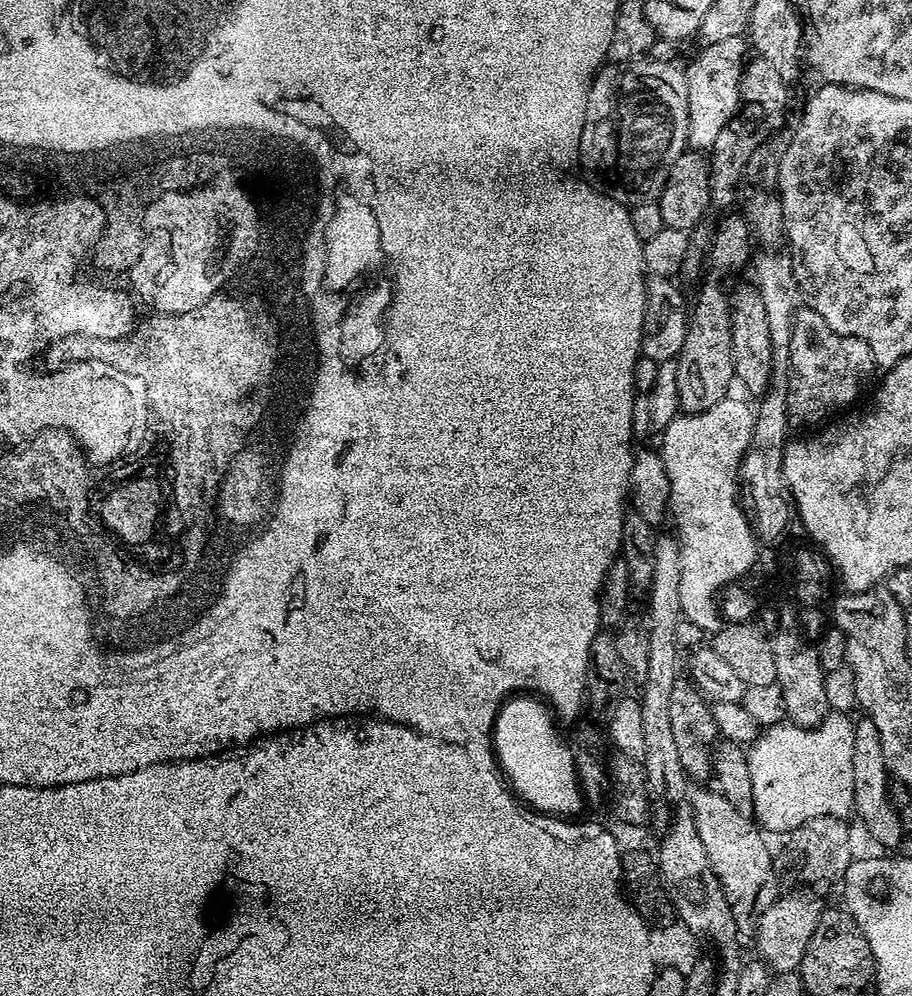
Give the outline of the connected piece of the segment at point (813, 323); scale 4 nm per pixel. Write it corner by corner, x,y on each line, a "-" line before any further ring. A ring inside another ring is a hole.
800,306
792,317
789,366
788,419
793,425
808,428
839,417
843,408
859,398
874,369
874,361
866,344
856,336
837,335
815,310

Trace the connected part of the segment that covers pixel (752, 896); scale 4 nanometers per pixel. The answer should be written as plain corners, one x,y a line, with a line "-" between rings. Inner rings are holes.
708,786
693,787
690,792
694,822
698,826
702,846
706,846
706,858
722,886
722,894
726,894
726,902
730,906
737,929
741,933
751,933
756,921
762,918
762,914
766,914
766,910
770,910
770,906
778,898
778,864
774,859
774,852
772,856
764,841
765,833
753,826
747,817
738,814
738,810
734,810
734,806
730,806
724,796
717,794
711,787
704,787

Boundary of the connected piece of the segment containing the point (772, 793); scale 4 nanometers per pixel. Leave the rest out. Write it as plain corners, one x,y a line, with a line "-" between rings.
829,714
815,728
797,728
783,722
761,731
747,749
752,787
754,820
765,833
791,833
793,828
819,816
853,815
854,802
854,724
844,714

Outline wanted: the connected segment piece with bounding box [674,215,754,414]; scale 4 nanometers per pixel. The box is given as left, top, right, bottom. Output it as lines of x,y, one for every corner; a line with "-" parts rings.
743,215
726,217
716,232
716,241
708,256
708,281
700,288
700,301
690,308
686,342
674,361
676,398
685,413
710,410
710,406
729,395
728,387
734,384
730,296
726,288
724,292
719,280
726,279
731,272
743,273
752,258
753,249
749,221

